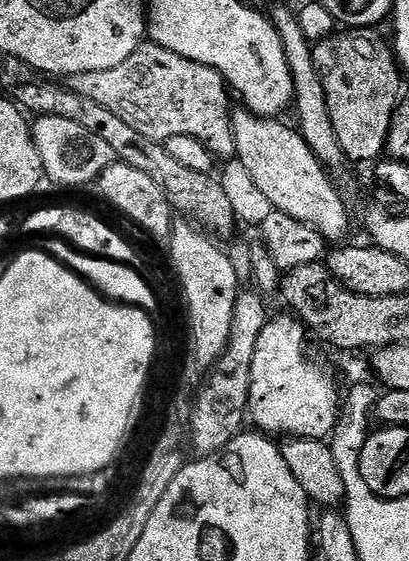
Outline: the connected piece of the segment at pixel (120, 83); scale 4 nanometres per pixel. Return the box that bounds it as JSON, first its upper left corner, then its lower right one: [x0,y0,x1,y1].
[68,43,234,159]

